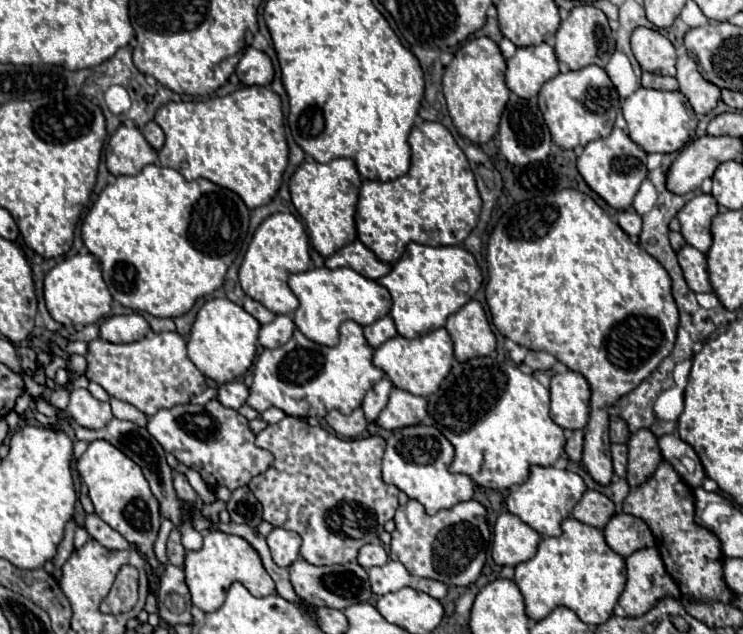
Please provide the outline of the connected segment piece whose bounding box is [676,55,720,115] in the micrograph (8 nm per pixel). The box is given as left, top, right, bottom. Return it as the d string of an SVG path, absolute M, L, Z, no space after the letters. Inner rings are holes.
M688 55L678 57L676 69L678 69L676 79L680 83L680 91L682 91L682 95L686 95L694 113L698 113L698 115L710 113L716 107L718 99L720 99L720 89L716 85L708 83L698 73L696 63Z

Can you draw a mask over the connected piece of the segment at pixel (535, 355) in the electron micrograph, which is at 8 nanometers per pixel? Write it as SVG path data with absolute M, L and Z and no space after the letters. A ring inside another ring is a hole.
M528 351L526 359L524 359L524 365L528 365L532 371L536 371L536 369L546 371L546 369L550 369L554 363L556 363L556 359L554 359L550 353L538 353L538 351Z

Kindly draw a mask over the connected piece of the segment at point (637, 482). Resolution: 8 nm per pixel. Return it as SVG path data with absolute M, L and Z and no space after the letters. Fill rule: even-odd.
M640 429L628 441L628 475L626 481L630 487L640 487L660 465L662 455L658 449L658 439Z

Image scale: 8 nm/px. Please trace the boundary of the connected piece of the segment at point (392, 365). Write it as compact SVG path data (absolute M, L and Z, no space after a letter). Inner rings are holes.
M436 329L428 335L422 335L418 339L404 339L404 337L394 337L382 343L382 347L374 349L372 363L386 373L386 377L394 383L394 387L410 391L412 395L418 397L428 397L434 393L442 379L448 375L452 367L452 341L446 329Z

